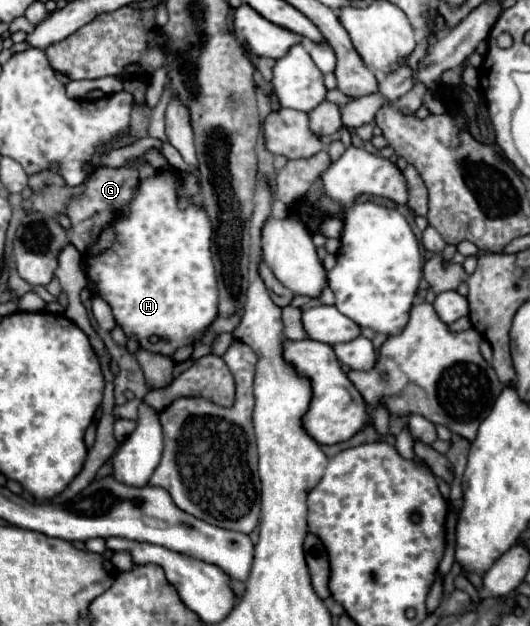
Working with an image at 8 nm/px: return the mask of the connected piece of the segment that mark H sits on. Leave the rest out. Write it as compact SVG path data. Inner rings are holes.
M165 169L165 171L159 171L157 177L151 177L147 181L141 181L139 187L137 187L137 193L131 201L131 211L129 211L129 217L119 217L117 221L113 221L111 227L107 227L99 241L89 249L89 259L87 259L87 277L97 285L97 293L111 305L113 309L113 315L117 319L117 325L123 327L125 335L135 335L139 341L141 341L141 347L147 349L147 351L153 351L153 353L161 353L161 355L173 355L175 349L187 345L187 343L193 343L197 337L203 335L203 331L207 329L207 325L215 319L215 315L218 314L218 282L213 263L213 255L211 251L213 239L213 231L211 231L211 225L209 225L209 217L205 217L205 211L195 207L195 205L189 205L187 209L179 211L177 209L177 173L171 171L171 169ZM149 337L157 337L155 343L149 341Z

